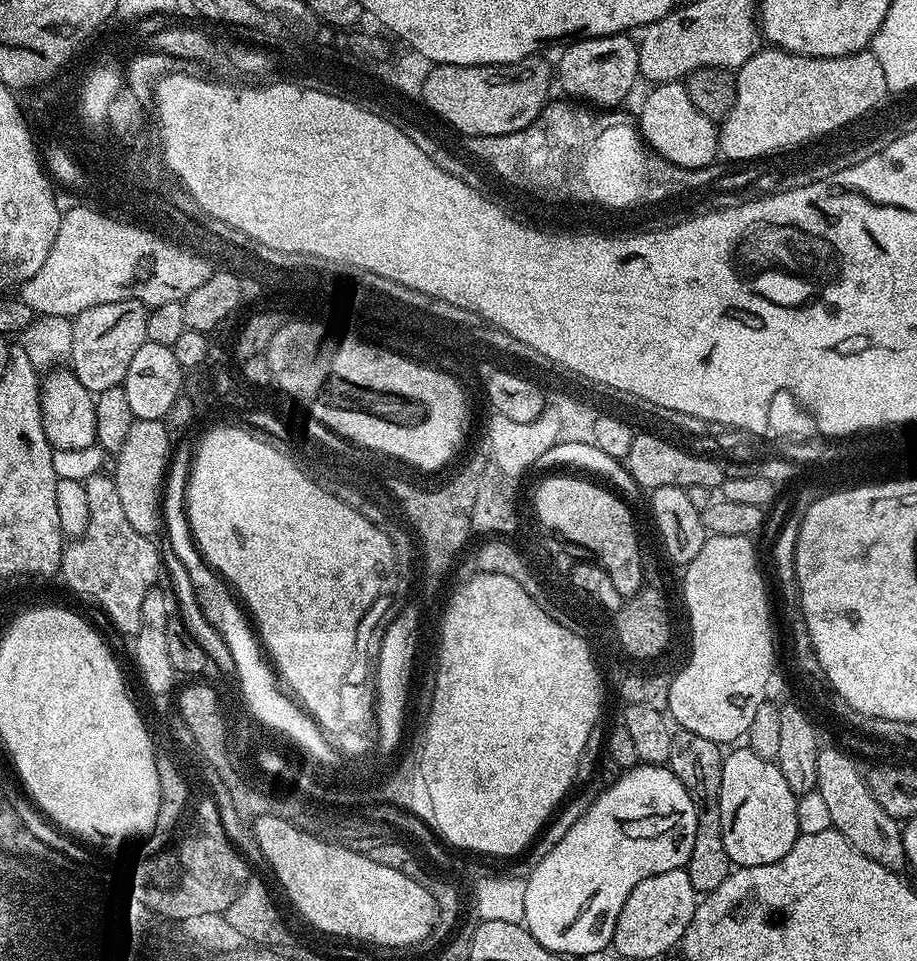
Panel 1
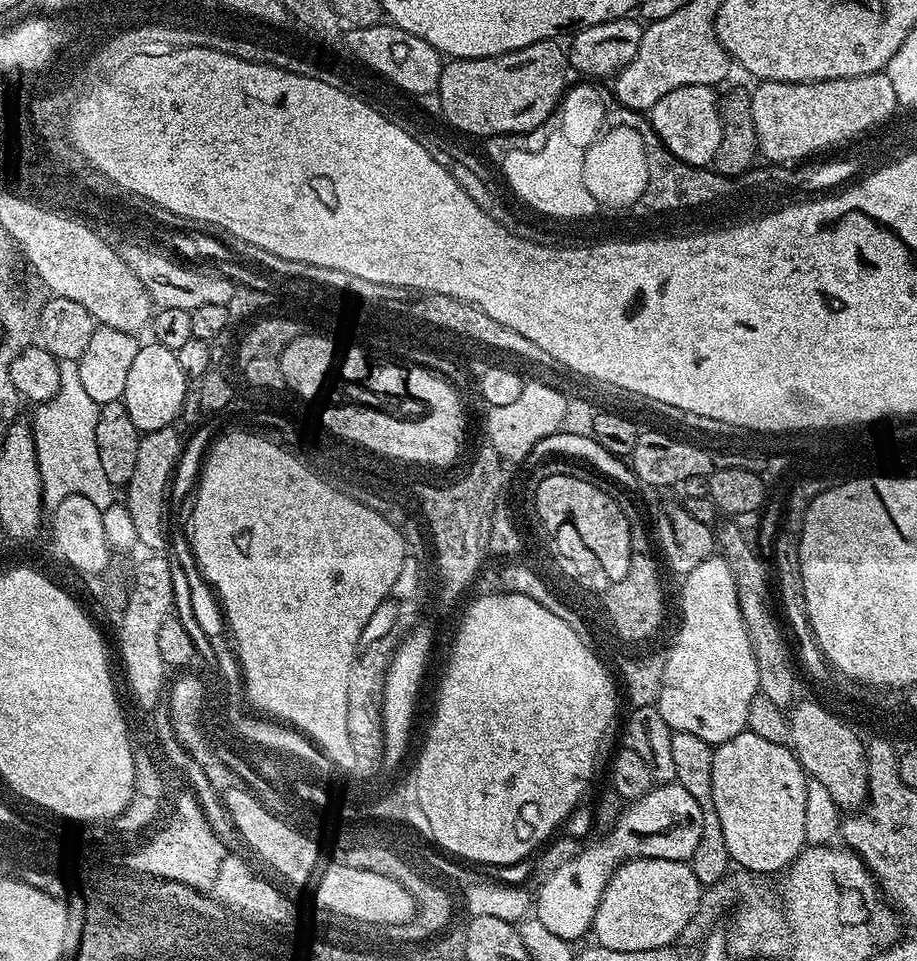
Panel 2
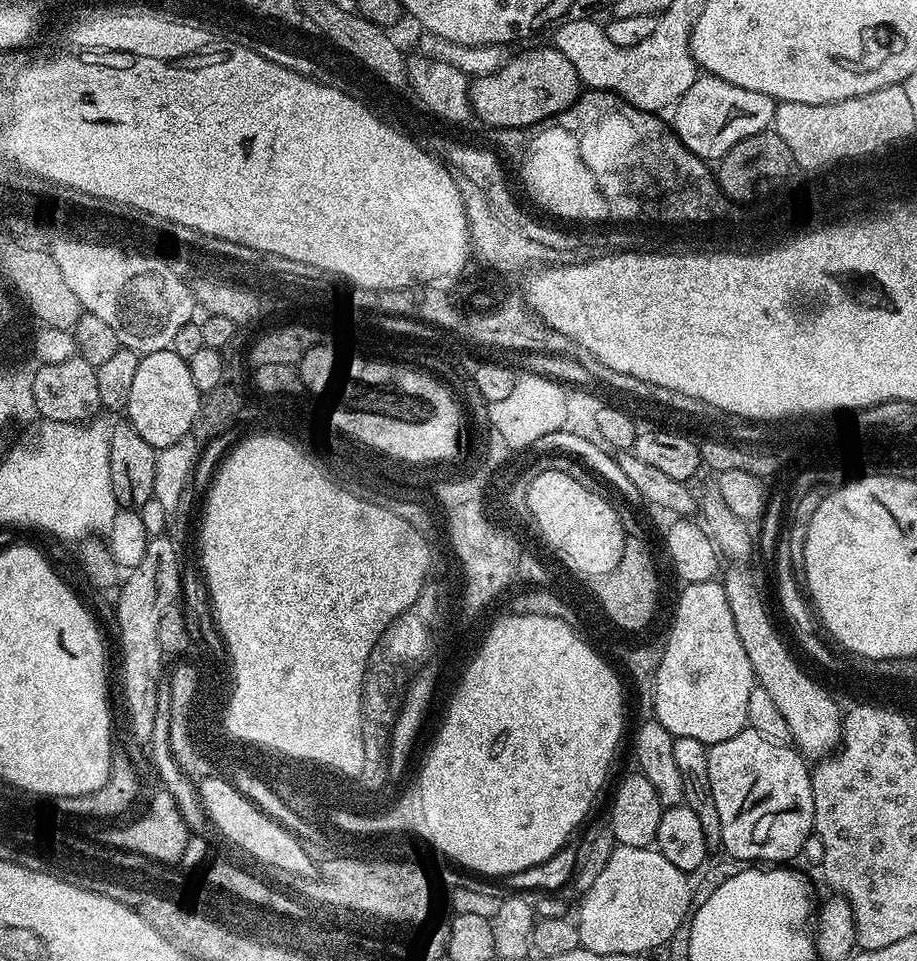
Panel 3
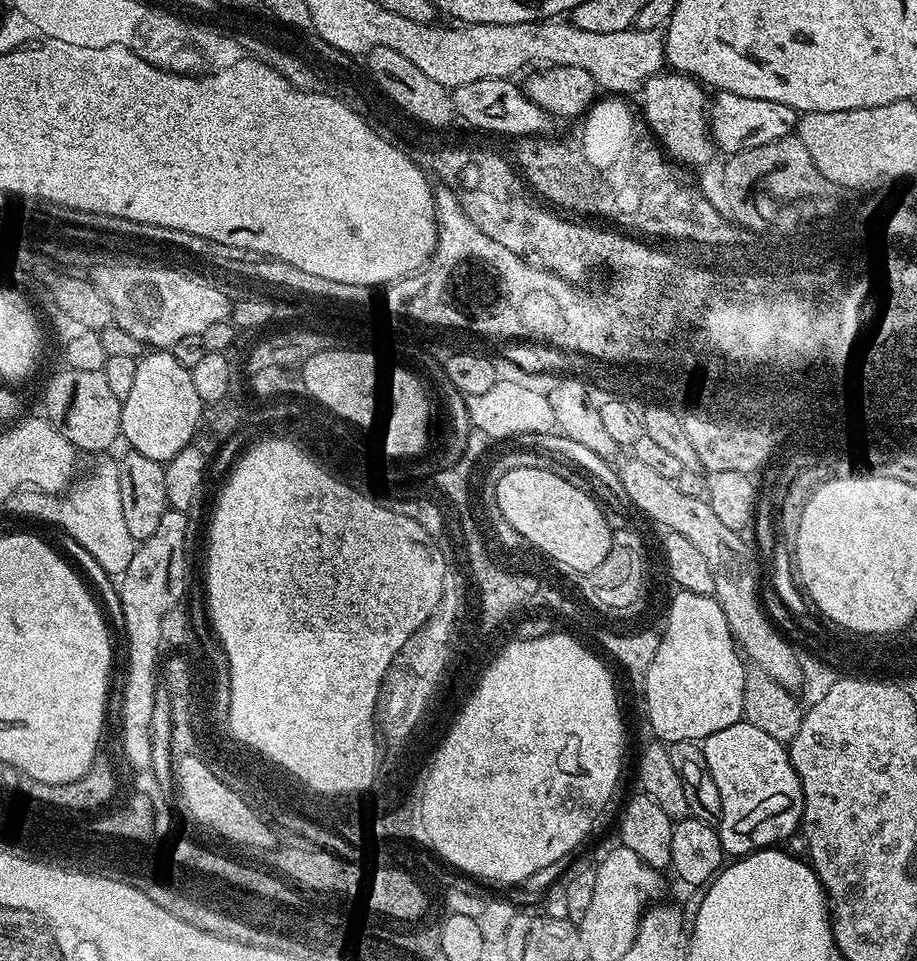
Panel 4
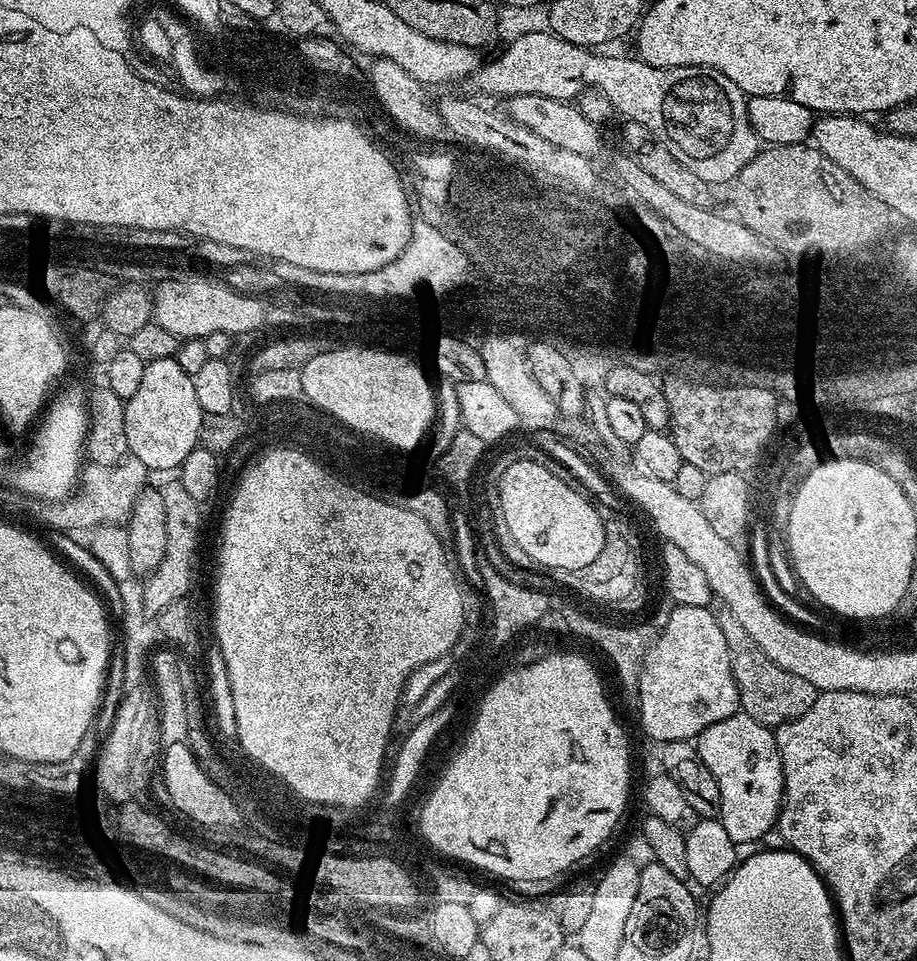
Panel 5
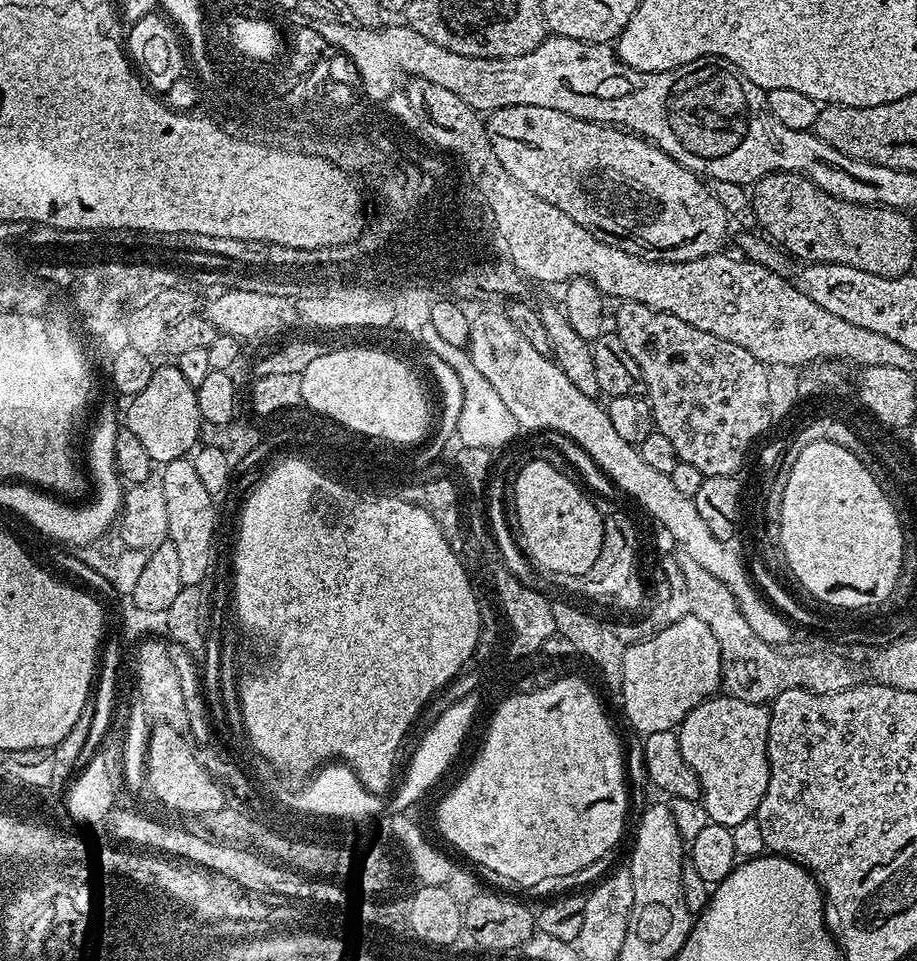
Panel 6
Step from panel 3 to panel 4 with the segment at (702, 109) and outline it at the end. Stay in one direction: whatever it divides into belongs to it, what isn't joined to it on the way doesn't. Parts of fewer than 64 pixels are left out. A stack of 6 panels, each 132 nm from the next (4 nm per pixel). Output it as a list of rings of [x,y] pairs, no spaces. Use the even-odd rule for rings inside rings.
[[[717,91],[710,100],[710,115],[707,117],[711,139],[717,149],[722,148],[726,154],[743,152],[746,148],[766,146],[766,142],[774,142],[783,136],[795,133],[798,113],[790,106],[782,106],[782,102],[766,102],[762,98],[742,98],[742,94],[730,94]]]

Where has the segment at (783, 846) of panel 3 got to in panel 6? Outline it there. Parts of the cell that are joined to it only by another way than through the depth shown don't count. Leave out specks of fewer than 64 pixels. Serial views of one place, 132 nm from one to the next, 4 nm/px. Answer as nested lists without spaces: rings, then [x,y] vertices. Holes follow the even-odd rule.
[[[717,694],[694,706],[694,710],[690,710],[690,714],[686,714],[684,721],[679,724],[682,758],[686,758],[686,762],[690,762],[690,770],[698,774],[702,803],[711,823],[733,829],[740,822],[755,817],[768,785],[768,714],[769,709],[763,704],[742,702],[742,698]]]

